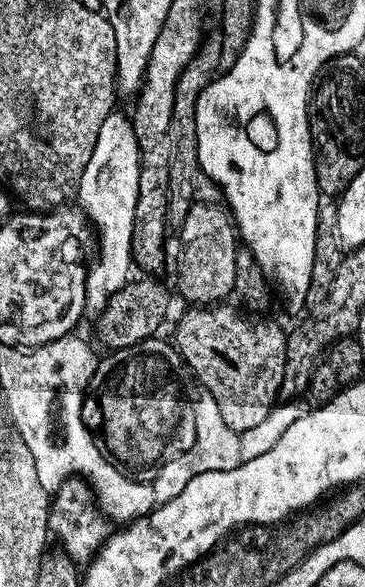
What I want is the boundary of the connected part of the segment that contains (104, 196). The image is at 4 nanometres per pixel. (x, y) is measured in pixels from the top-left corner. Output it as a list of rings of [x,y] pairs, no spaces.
[[[113,113],[105,117],[101,124],[101,133],[97,133],[97,145],[93,145],[93,157],[89,157],[89,165],[85,165],[85,173],[81,173],[77,203],[85,212],[86,218],[99,230],[99,260],[92,262],[87,268],[87,307],[99,313],[110,301],[111,295],[117,293],[129,281],[133,271],[131,242],[133,241],[133,217],[137,209],[137,185],[139,184],[139,146],[135,130],[131,127],[128,116]]]

